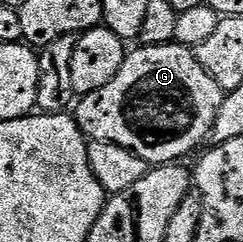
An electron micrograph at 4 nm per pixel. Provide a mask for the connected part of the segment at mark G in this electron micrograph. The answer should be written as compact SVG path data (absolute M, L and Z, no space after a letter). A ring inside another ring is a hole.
M171 43L162 46L150 46L145 44L137 47L137 52L129 51L122 62L122 70L118 70L118 74L114 74L112 81L106 85L103 90L94 90L90 94L79 97L78 103L74 108L74 119L80 131L84 133L89 141L97 140L98 142L114 142L118 146L122 146L126 150L130 150L134 154L138 154L138 158L142 158L149 166L159 166L161 164L175 164L183 161L183 156L188 156L200 143L211 137L212 127L218 118L218 112L226 95L224 89L218 86L218 82L214 82L214 78L210 78L210 74L206 74L206 70L198 62L195 51L184 47L182 44Z

